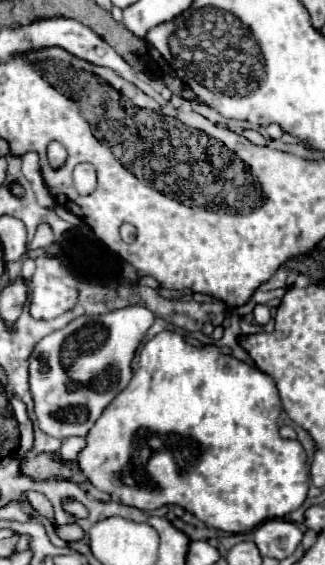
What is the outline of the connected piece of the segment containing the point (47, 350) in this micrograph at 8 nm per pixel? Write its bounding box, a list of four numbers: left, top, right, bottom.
[28,306,154,438]

